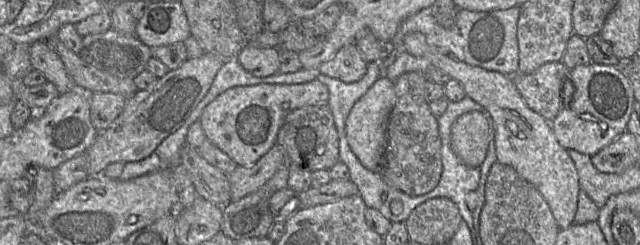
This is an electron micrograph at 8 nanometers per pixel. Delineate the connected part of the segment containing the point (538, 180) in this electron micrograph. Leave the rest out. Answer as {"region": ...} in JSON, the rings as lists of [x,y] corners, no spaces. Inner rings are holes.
{"region":[[[420,32],[405,35],[403,49],[416,57],[428,59],[432,67],[447,73],[463,86],[468,97],[480,104],[495,126],[497,161],[511,166],[543,196],[560,229],[574,223],[580,191],[579,177],[568,151],[557,141],[551,123],[528,107],[511,76],[473,66],[428,46]]]}

